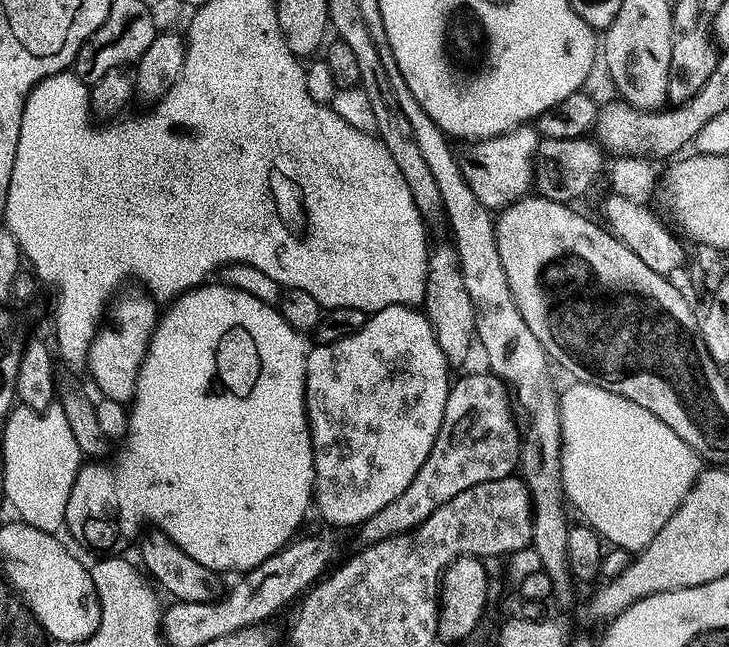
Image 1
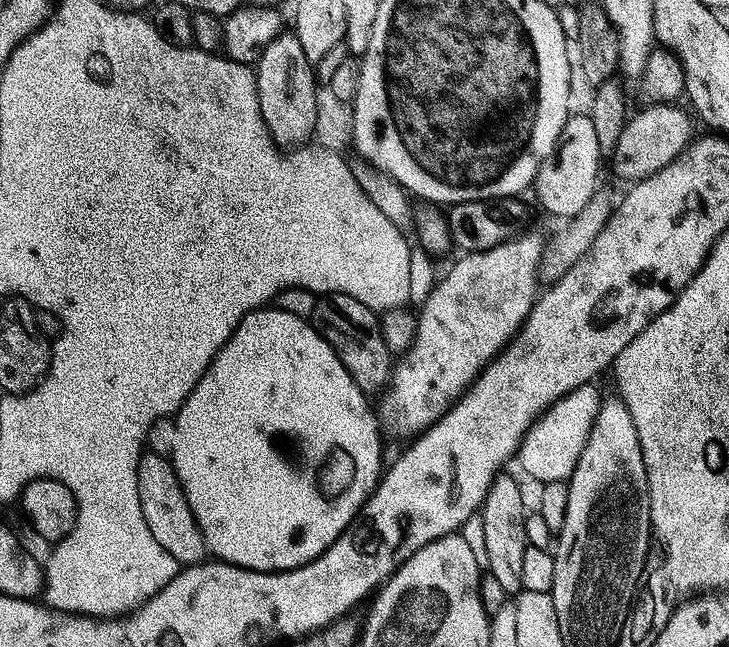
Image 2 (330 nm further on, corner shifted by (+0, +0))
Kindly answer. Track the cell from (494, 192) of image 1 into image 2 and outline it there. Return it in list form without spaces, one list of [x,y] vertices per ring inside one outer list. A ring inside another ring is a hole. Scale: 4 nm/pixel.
[[[569,115],[552,155],[542,162],[534,181],[534,193],[540,204],[552,216],[571,218],[590,202],[590,198],[598,190],[596,179],[600,176],[602,157],[599,152],[597,131],[589,115]]]

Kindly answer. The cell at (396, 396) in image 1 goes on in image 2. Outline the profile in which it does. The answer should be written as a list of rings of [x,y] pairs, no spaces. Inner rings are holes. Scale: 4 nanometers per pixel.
[[[526,232],[519,233],[513,236],[509,240],[505,240],[498,246],[491,247],[488,251],[465,253],[461,255],[460,260],[435,283],[434,288],[431,290],[427,300],[419,307],[417,315],[417,332],[416,338],[412,344],[412,347],[408,352],[399,357],[398,363],[392,369],[391,380],[388,381],[387,387],[384,388],[382,395],[379,397],[380,408],[378,404],[378,419],[380,421],[380,427],[385,433],[388,432],[392,436],[408,436],[407,438],[415,437],[417,434],[424,431],[426,428],[432,427],[434,421],[440,419],[453,403],[460,399],[469,388],[472,387],[472,383],[480,375],[480,373],[494,360],[497,354],[511,341],[512,337],[520,331],[520,326],[523,324],[525,318],[527,318],[529,311],[534,305],[538,296],[537,282],[540,282],[540,262],[544,255],[544,246],[546,240],[542,238],[538,232]]]

